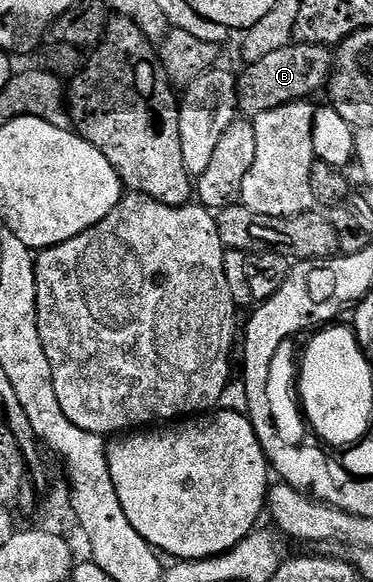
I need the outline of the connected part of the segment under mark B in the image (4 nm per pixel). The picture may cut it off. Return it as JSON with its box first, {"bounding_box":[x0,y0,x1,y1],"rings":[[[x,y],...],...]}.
{"bounding_box":[237,43,335,118],"rings":[[[292,43],[253,64],[246,64],[244,68],[245,74],[240,74],[237,87],[237,104],[242,114],[249,113],[245,115],[255,118],[263,111],[312,98],[312,93],[320,89],[322,92],[333,75],[335,53],[328,45]]]}

